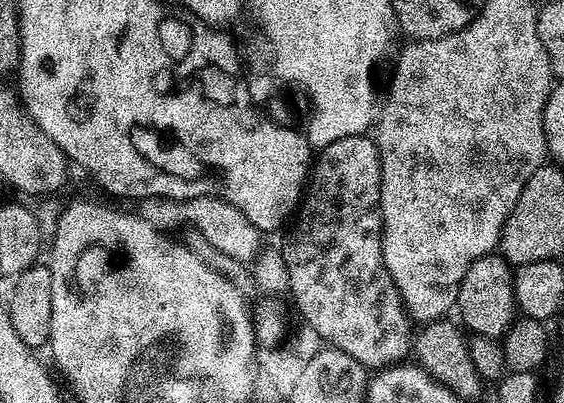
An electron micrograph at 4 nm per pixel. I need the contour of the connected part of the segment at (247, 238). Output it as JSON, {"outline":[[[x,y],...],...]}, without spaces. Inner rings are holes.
{"outline":[[[214,195],[207,197],[195,197],[186,199],[170,199],[159,197],[142,198],[137,204],[137,213],[141,218],[147,220],[149,224],[157,230],[173,232],[173,229],[193,226],[201,231],[205,239],[224,254],[243,263],[252,263],[262,251],[261,238],[262,231],[259,231],[243,212],[229,202],[222,201]]]}

